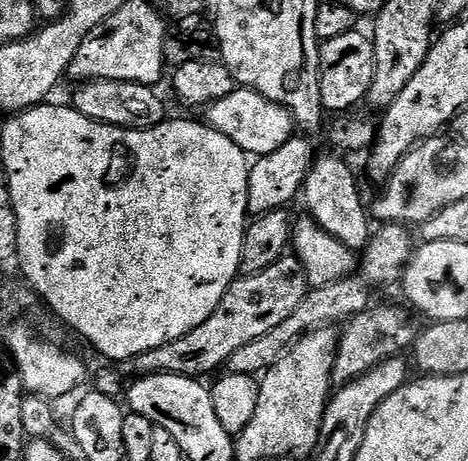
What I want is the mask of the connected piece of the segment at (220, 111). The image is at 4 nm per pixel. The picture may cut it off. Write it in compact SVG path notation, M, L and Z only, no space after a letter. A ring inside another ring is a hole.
M236 88L232 94L225 96L225 100L217 100L206 107L205 114L207 125L221 132L221 136L229 136L229 140L233 140L233 144L249 156L277 152L277 148L290 140L297 130L290 112L284 106L273 104L271 100L265 100L265 96L242 88Z

